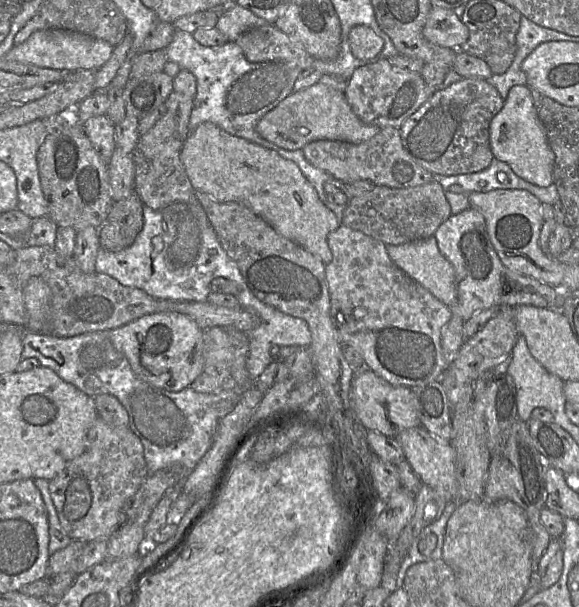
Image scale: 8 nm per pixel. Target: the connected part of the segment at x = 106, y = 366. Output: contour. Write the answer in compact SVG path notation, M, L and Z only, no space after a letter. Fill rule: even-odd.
M98 330L68 338L27 331L22 339L21 358L36 358L40 365L52 369L91 397L110 394L120 401L128 413L130 429L142 442L148 475L159 470L178 473L181 493L170 508L170 522L178 526L193 505L183 491L183 481L209 450L220 420L234 410L246 389L200 393L190 386L178 392L155 387L134 373L127 358L114 347L109 331Z

